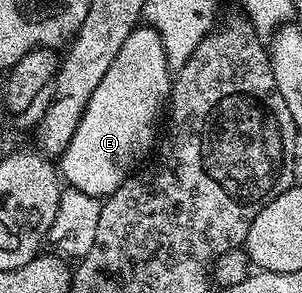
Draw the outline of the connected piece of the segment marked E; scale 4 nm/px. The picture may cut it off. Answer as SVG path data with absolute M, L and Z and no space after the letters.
M140 26L133 29L129 38L125 38L125 46L117 50L117 58L113 58L113 66L105 70L105 78L97 82L97 90L93 90L93 98L89 98L89 106L85 106L85 114L77 126L77 134L73 134L69 146L62 154L62 179L70 187L90 196L106 198L113 195L126 182L127 177L152 155L157 144L155 131L158 128L160 131L161 121L169 104L172 83L173 69L167 62L165 46L154 28Z

